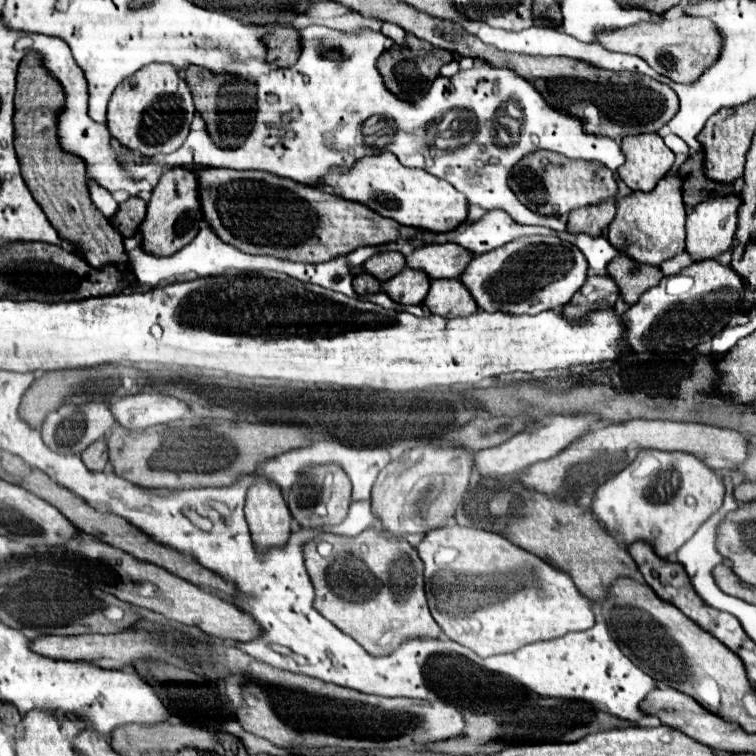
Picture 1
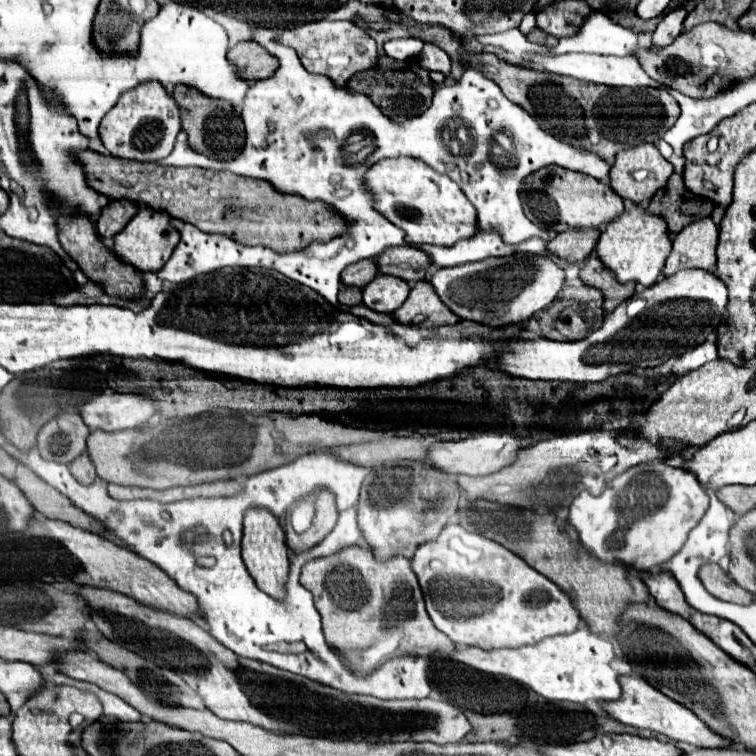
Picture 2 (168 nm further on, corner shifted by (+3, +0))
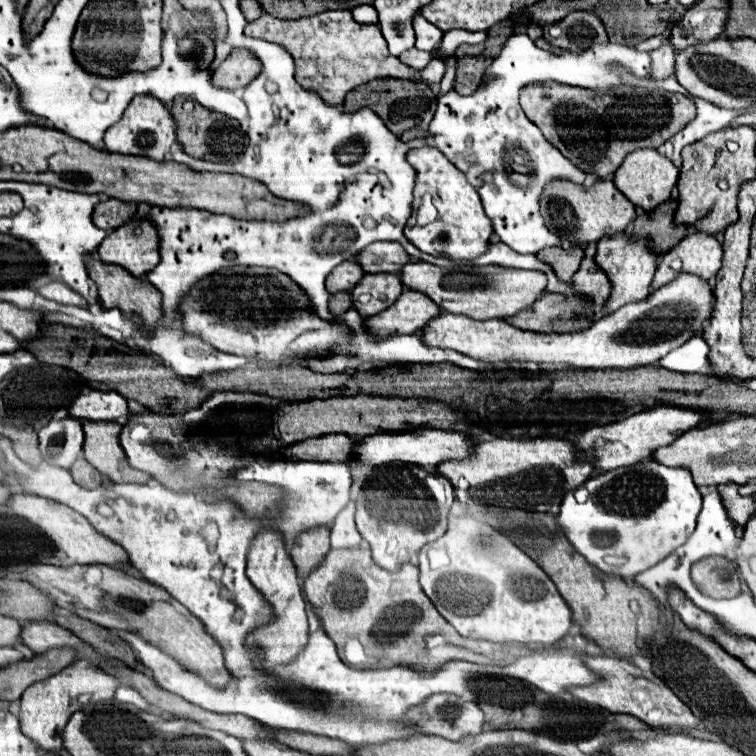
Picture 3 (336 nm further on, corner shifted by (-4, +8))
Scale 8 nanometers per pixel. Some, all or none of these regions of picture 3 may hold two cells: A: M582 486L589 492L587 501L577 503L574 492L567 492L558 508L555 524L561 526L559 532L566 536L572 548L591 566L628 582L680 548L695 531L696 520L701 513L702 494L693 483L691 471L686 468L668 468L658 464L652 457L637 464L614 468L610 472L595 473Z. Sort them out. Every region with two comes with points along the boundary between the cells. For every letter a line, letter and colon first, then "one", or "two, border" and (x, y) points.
A: one

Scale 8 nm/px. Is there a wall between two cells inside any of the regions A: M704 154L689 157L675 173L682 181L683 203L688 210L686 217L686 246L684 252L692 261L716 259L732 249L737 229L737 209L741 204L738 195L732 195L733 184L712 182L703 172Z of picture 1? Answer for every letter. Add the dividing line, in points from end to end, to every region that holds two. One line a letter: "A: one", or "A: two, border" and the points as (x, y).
A: two, border (731, 195), (709, 197), (688, 210)

